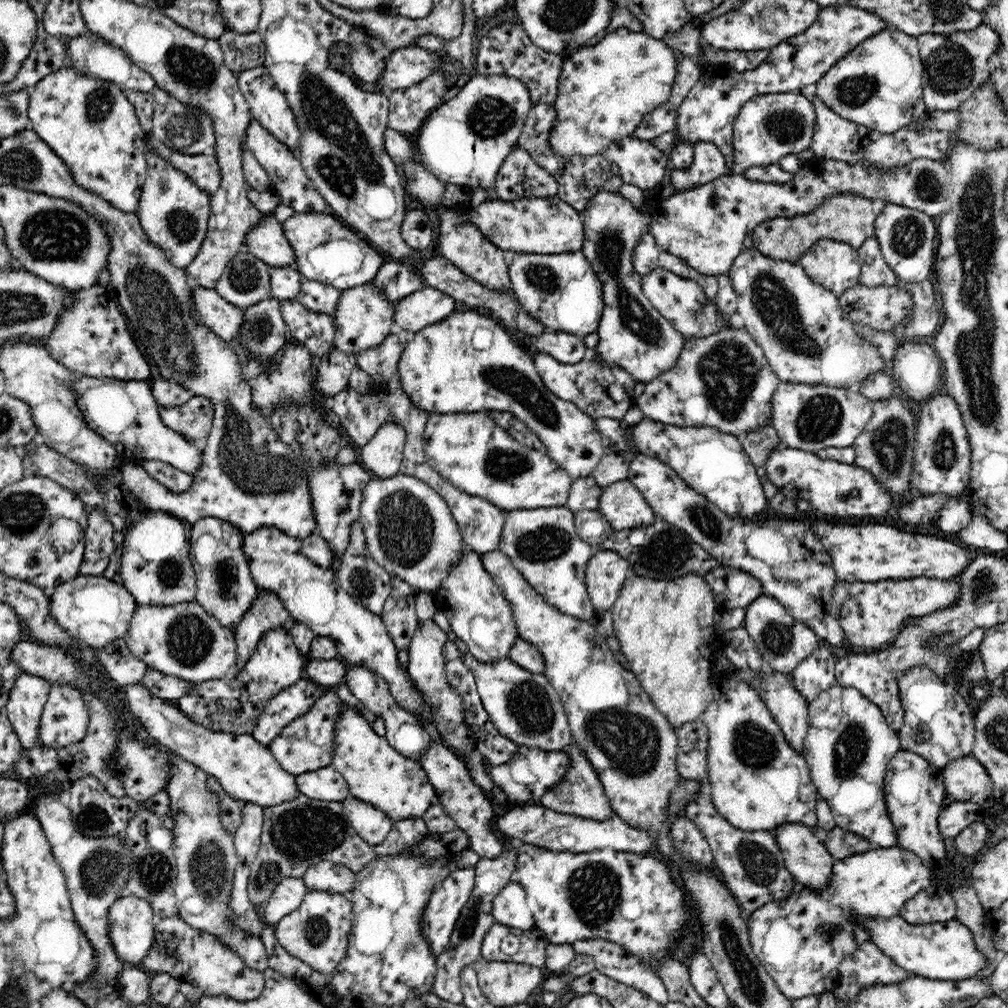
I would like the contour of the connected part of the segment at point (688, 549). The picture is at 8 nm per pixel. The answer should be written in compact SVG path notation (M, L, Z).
M656 518L652 524L643 529L644 540L646 540L644 546L632 546L630 529L624 529L614 531L601 545L595 546L595 550L616 550L628 561L631 574L652 580L674 580L686 574L704 576L710 568L721 566L698 543L695 543L686 531L666 521Z

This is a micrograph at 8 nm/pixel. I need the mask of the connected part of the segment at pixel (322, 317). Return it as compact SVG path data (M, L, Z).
M280 300L280 310L291 336L306 347L315 358L326 354L334 345L334 319L323 312L308 310L296 300Z

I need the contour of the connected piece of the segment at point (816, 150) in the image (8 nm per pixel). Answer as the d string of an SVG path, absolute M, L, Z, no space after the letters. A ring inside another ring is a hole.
M814 85L802 86L797 91L800 96L811 100L815 111L815 128L813 131L812 143L810 146L814 157L817 159L831 159L846 163L856 163L864 157L866 147L877 136L866 126L849 122L840 116L837 116L824 102L816 95L816 87Z

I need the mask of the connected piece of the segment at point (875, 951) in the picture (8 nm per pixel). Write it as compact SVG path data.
M870 940L863 942L854 954L847 956L840 963L838 984L833 990L833 993L834 997L838 997L840 1001L851 1003L855 1001L855 998L864 989L868 989L874 985L900 984L910 976L912 976L910 972L898 966L892 958L886 956L886 954Z

